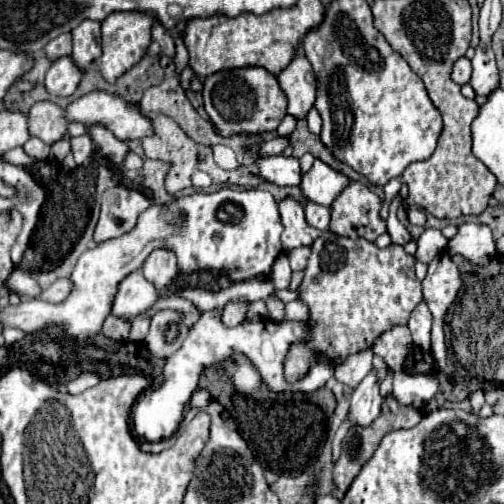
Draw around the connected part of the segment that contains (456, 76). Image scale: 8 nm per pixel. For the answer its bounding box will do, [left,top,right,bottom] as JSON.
[450,57,472,85]

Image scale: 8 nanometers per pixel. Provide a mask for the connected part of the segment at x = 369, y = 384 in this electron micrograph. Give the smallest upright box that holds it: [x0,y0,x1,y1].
[350,367,380,425]

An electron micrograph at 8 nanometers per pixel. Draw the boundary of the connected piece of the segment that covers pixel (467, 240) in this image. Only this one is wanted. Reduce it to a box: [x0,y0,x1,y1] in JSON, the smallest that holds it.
[440,223,496,265]

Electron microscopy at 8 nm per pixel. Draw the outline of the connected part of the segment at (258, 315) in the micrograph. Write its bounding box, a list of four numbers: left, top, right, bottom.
[246,301,268,319]

